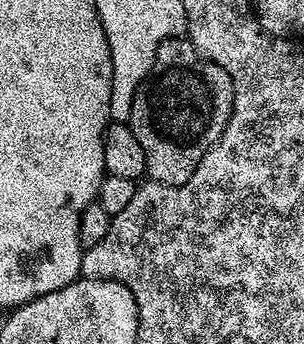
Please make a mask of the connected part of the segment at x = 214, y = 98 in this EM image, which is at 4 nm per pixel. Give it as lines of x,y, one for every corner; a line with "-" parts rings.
179,36
168,37
158,44
151,76
134,92
133,108
126,124
134,132
138,144
142,144
142,152
146,152
147,177
167,186
181,186
194,176
194,168
198,168
205,149
222,136
231,115
232,77
218,68
218,64
201,58
187,36

